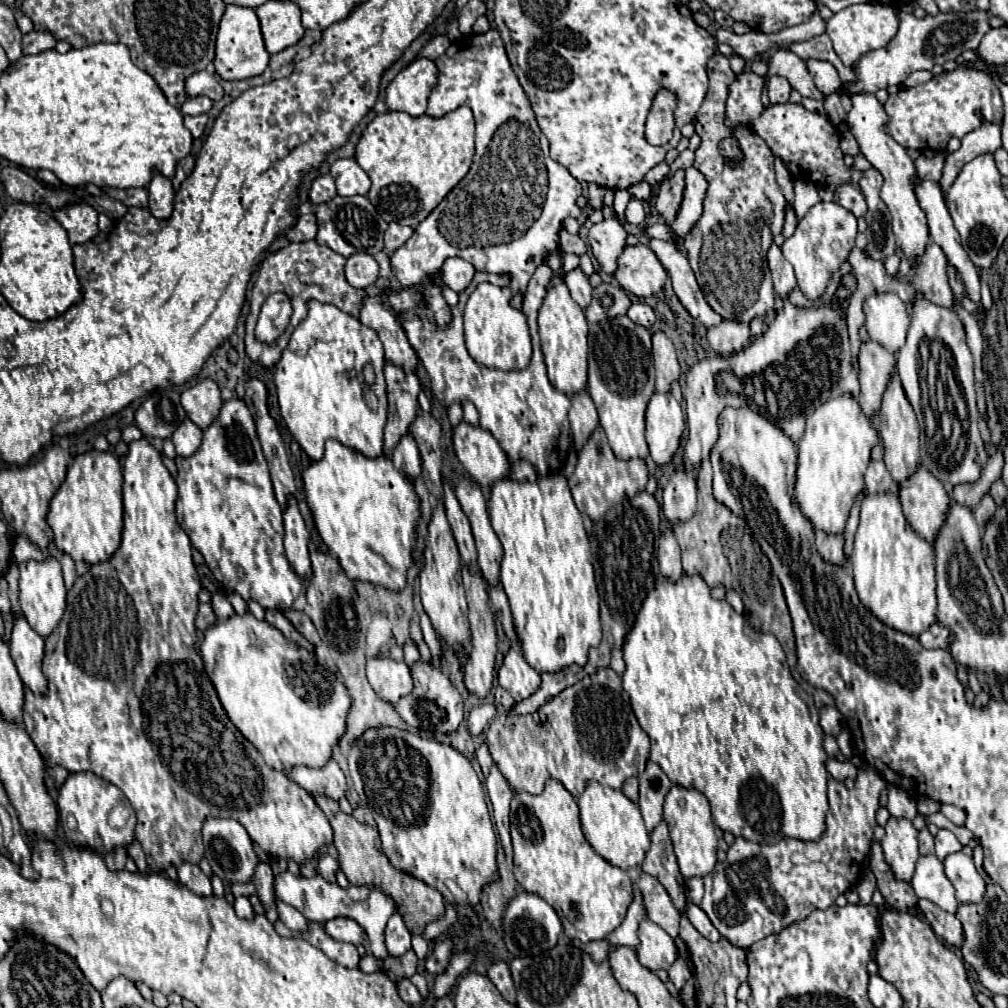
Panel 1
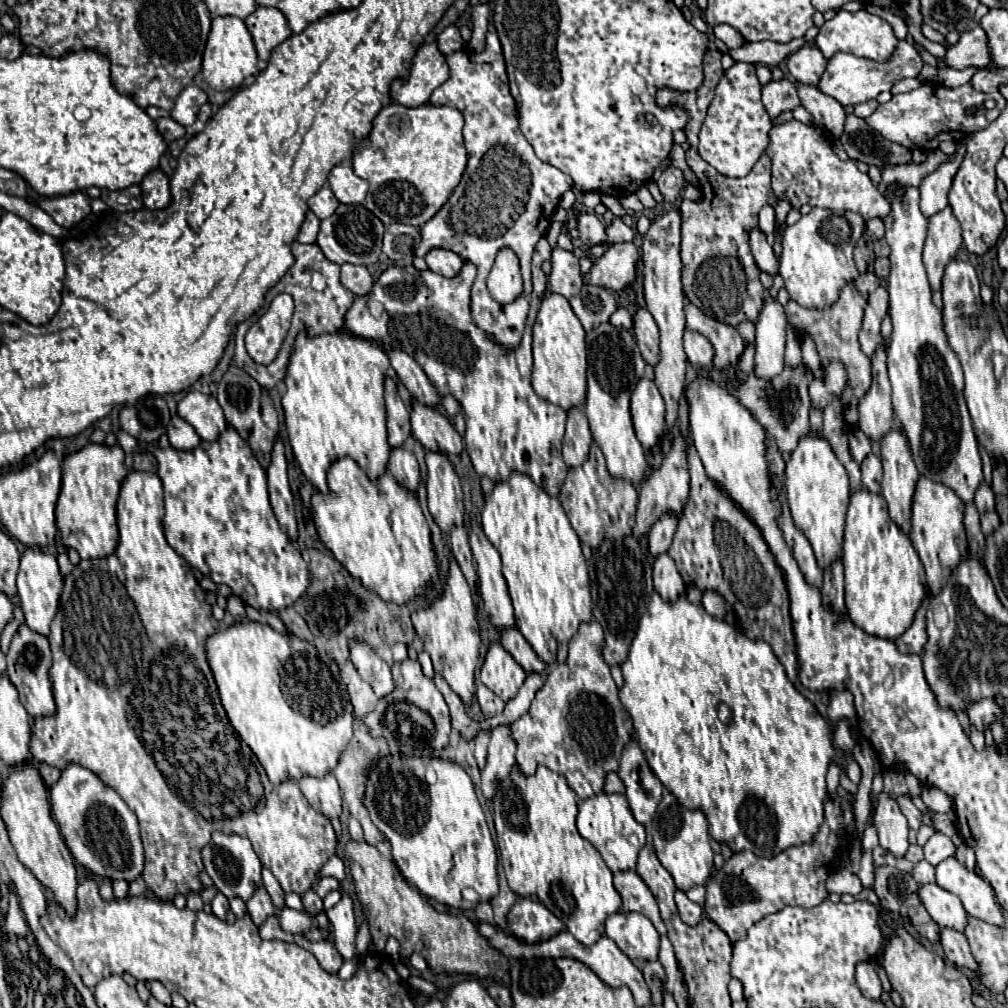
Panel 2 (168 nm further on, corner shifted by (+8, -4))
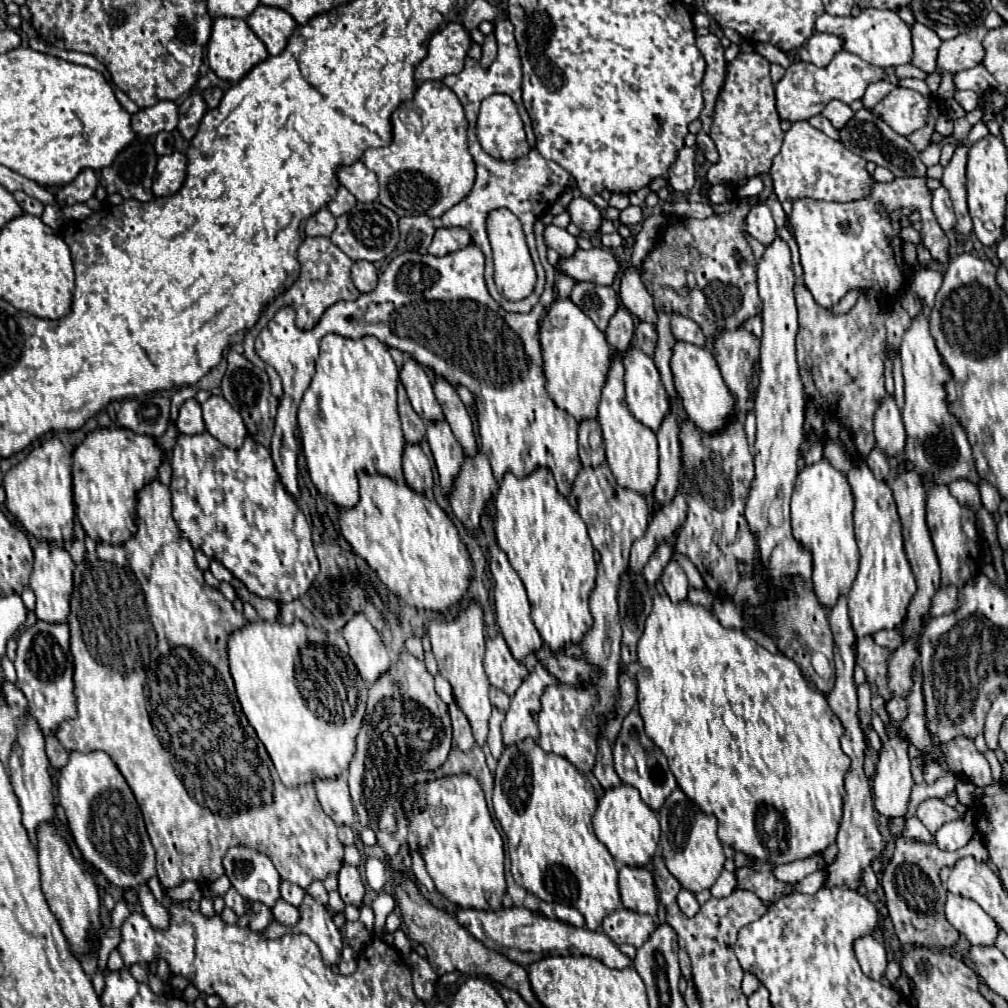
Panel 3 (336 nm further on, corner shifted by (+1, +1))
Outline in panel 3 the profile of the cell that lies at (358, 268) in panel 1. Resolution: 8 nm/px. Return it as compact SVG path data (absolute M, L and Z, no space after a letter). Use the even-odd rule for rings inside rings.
M356 261L352 265L352 281L360 293L370 293L376 287L376 267L370 261Z

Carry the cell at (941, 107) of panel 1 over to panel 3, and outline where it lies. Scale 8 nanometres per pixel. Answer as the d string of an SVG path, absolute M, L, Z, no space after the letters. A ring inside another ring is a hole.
M896 87L872 109L872 113L886 121L896 133L908 137L928 123L930 105L932 97L924 97L912 89Z

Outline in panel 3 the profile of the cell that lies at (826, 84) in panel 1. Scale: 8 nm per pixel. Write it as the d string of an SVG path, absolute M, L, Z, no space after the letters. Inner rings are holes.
M816 31L800 47L800 59L816 67L826 67L840 49L842 49L842 39L838 39L836 35L826 35L826 33Z

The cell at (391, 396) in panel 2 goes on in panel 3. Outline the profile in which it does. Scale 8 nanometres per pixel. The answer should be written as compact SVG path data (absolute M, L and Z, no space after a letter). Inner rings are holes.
M402 383L398 385L398 413L400 413L400 421L402 421L402 431L404 431L406 443L420 443L426 437L426 425L414 413Z

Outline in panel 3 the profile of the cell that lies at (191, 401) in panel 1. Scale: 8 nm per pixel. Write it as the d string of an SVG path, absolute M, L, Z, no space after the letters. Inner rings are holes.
M210 395L200 407L204 413L206 431L222 445L238 449L246 437L246 427L238 411L234 411L222 395Z

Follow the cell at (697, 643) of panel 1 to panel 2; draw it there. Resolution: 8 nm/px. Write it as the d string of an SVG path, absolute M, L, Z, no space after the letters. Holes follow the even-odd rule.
M655 594L651 598L647 612L643 614L643 618L639 622L637 634L635 634L631 648L629 648L629 656L621 664L621 670L623 670L625 686L619 690L619 698L621 698L623 706L627 708L627 712L631 714L639 746L645 752L651 770L659 776L663 786L675 794L679 804L683 804L685 808L691 808L691 810L701 810L707 816L709 834L713 840L717 840L719 844L727 844L733 852L751 850L753 854L757 854L761 858L771 858L791 846L813 842L815 832L819 832L819 826L823 824L823 804L827 800L825 776L827 776L827 768L835 756L835 748L831 744L831 728L827 724L827 718L823 718L817 712L817 708L791 684L791 680L785 674L783 664L777 660L777 656L773 654L773 650L767 642L749 640L741 630L735 630L735 626L709 616L703 606L691 604L685 596L679 596L679 600L675 604L669 604L669 602L661 600L659 594ZM721 702L725 702L731 710L729 724L723 724L717 718L717 708Z

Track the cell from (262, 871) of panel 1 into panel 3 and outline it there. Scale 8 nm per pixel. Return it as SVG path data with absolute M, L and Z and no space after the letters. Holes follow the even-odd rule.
M256 901L256 903L250 905L250 927L254 931L262 933L270 925L270 921L274 921L272 907L268 907L268 905L260 903L260 901Z

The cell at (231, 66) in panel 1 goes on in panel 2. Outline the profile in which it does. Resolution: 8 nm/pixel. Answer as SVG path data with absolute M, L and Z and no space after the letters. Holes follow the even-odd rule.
M217 16L211 22L211 32L209 32L209 40L205 44L205 52L203 52L203 78L205 82L223 92L223 90L231 90L235 86L241 86L249 76L257 74L257 52L251 40L251 34L245 26L243 20L235 18L235 16Z

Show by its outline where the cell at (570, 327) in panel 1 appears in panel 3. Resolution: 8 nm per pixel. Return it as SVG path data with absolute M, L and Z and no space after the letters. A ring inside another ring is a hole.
M556 299L542 321L540 343L542 369L550 399L568 411L576 421L596 417L600 391L610 365L610 345L606 343L606 335L598 331L592 319L584 315L582 309L570 299Z

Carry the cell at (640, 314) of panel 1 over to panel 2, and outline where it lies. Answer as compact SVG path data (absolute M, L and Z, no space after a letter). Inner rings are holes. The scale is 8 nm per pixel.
M617 308L615 314L611 316L609 324L615 326L615 328L619 328L619 330L629 330L629 328L633 328L633 316L625 308Z

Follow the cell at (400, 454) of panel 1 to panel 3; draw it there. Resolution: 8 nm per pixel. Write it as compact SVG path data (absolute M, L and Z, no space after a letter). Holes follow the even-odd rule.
M406 443L402 467L404 467L404 479L414 491L424 495L432 491L432 467L420 445Z

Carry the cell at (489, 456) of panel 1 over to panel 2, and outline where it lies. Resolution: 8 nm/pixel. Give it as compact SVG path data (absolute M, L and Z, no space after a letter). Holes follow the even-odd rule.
M411 398L411 430L425 450L445 454L459 454L463 450L463 438L451 422L439 410L419 404L415 398Z

